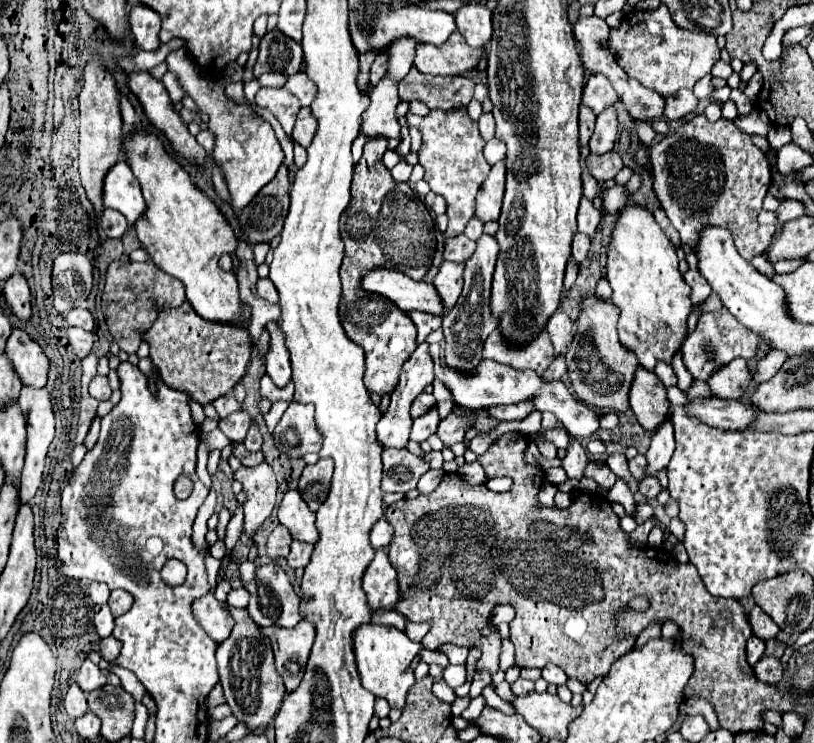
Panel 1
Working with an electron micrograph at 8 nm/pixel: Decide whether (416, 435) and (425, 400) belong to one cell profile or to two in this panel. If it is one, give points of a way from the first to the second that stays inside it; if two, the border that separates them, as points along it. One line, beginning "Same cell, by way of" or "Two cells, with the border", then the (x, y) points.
Two cells, with the border (413, 418), (421, 417), (422, 415), (425, 415), (428, 411), (430, 411), (431, 408), (436, 407)

